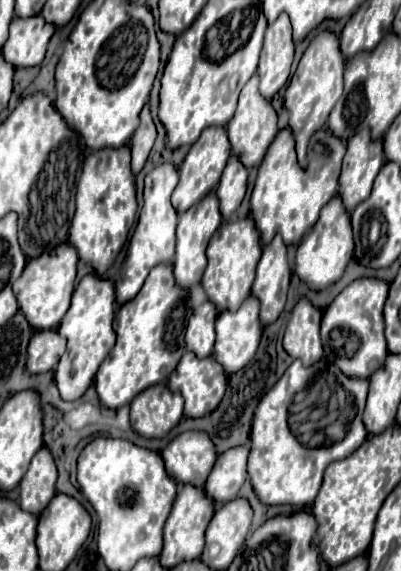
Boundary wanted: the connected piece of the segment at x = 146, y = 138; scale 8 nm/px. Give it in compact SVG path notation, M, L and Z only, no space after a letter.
M146 104L140 112L140 126L136 128L132 140L130 140L130 150L132 150L132 172L138 174L150 154L150 148L156 140L156 126L150 116L150 106Z

